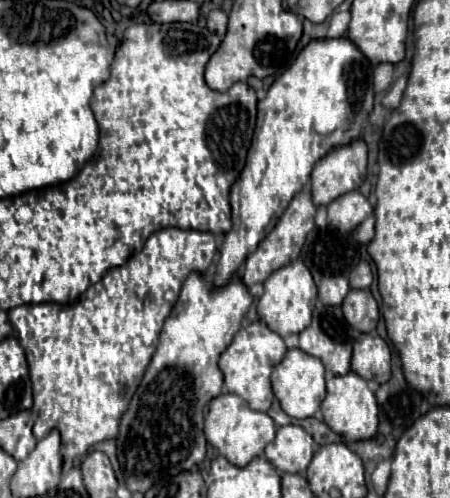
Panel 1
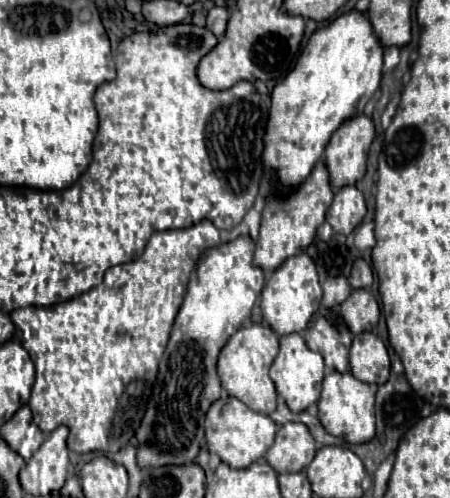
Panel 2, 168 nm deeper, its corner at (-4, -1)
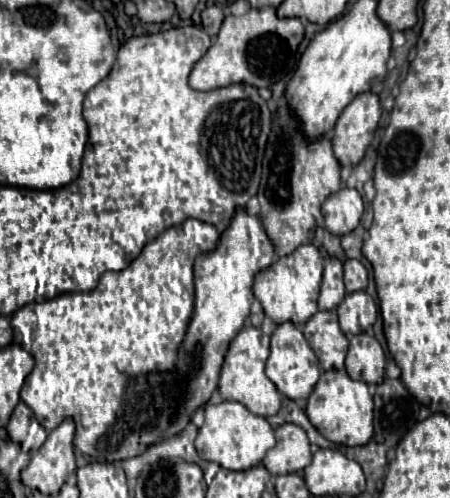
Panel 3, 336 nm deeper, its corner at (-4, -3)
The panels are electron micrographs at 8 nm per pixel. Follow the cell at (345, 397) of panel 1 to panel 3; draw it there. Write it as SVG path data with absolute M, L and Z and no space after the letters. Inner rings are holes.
M345 369L323 371L307 397L305 413L313 427L339 445L365 445L373 436L374 402L367 383L353 381Z

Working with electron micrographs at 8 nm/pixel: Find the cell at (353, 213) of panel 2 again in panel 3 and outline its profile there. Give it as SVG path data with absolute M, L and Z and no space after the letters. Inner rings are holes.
M339 189L327 197L321 211L325 217L325 229L341 237L359 225L363 215L363 201L357 189Z

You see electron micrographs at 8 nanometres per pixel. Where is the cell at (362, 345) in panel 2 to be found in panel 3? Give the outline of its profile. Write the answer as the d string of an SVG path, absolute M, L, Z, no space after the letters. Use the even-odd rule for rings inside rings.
M359 333L349 341L345 369L351 379L365 383L381 383L385 369L385 353L379 341L367 333Z

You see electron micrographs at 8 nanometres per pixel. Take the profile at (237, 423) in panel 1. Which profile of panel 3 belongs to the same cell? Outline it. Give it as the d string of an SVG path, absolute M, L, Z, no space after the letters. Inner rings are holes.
M223 401L219 405L205 407L205 423L197 433L195 449L201 459L213 461L223 469L245 471L255 465L263 465L265 453L275 445L275 435L265 417L253 415L245 405L235 401Z

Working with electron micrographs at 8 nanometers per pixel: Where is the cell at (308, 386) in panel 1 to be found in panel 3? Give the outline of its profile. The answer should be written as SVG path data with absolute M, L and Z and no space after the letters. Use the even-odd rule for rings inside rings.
M279 323L271 335L271 353L265 365L265 375L275 383L277 391L289 399L305 399L319 379L319 361L303 333L293 323Z

